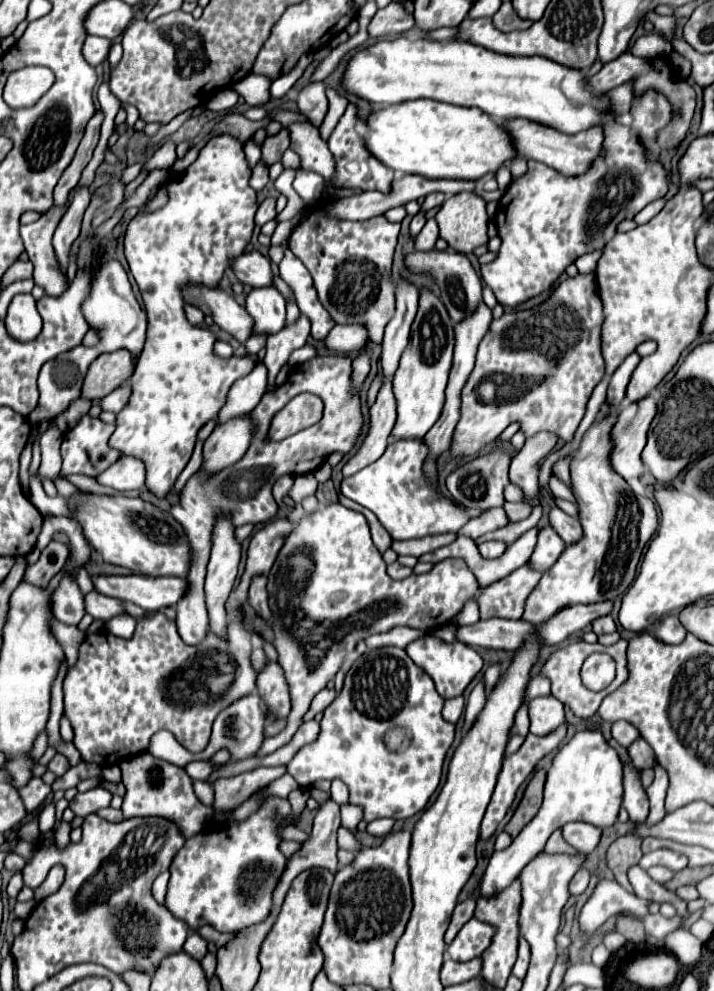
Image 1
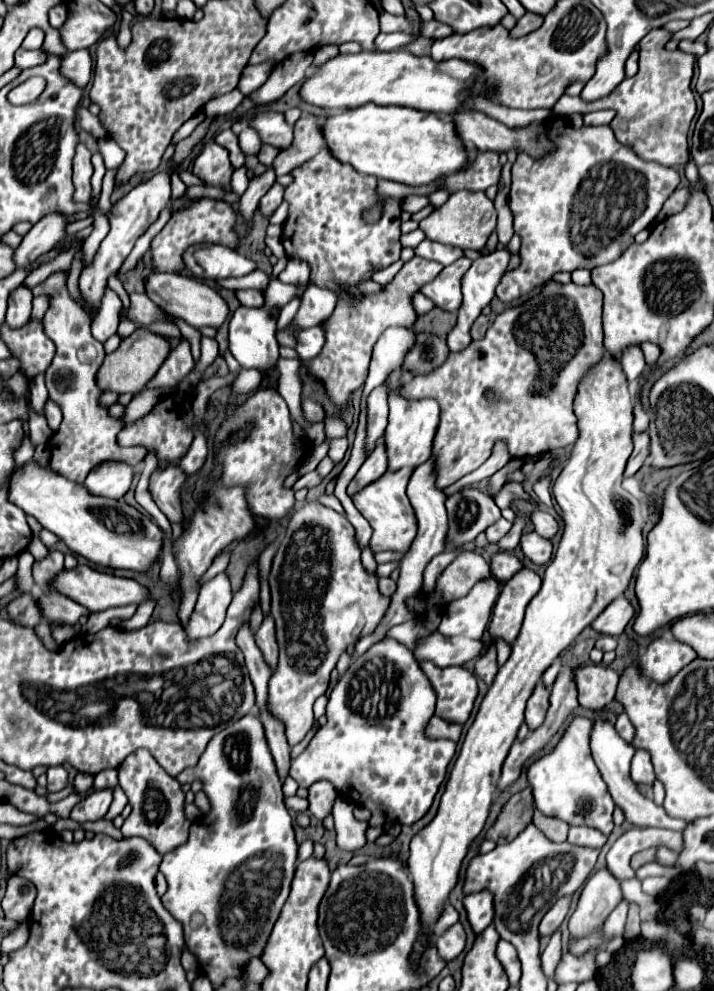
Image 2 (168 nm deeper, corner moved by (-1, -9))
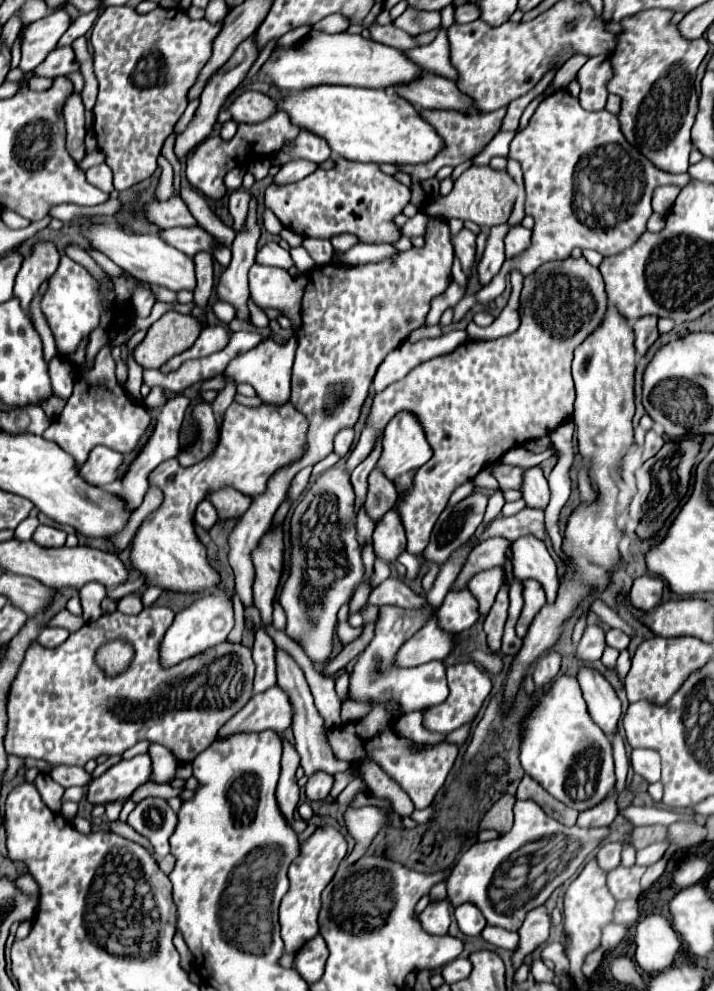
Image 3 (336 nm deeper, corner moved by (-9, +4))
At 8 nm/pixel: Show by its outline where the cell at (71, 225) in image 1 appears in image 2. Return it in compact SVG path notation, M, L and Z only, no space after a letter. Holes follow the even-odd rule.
M79 143L73 159L73 185L75 185L73 201L75 203L91 203L91 175L93 175L91 153L83 143Z

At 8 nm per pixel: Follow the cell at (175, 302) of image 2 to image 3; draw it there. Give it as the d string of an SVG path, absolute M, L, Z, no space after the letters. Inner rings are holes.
M83 222L81 234L89 240L91 248L109 256L119 268L123 268L125 272L129 272L131 276L135 276L139 280L145 280L149 284L167 286L169 290L175 290L175 292L193 290L197 284L193 260L187 258L183 252L175 250L173 246L167 246L155 234L133 234L133 232L125 232L121 228L111 228L107 224L93 224L93 222Z

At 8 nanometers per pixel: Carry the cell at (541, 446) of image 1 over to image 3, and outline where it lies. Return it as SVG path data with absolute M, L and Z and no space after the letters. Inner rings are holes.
M489 538L485 542L481 542L477 548L473 548L473 552L469 554L463 570L459 572L457 580L453 582L451 586L451 592L455 590L465 590L469 580L483 572L483 570L489 570L489 568L495 568L495 566L503 566L505 564L505 558L503 558L503 552L507 550L511 542L507 542L505 538Z

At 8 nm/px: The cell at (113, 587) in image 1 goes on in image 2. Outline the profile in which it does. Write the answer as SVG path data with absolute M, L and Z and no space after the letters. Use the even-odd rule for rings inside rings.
M79 565L73 571L65 569L63 575L59 575L59 579L55 579L55 587L57 587L59 593L75 599L77 603L87 607L89 611L105 611L109 607L121 607L121 605L141 605L147 599L151 599L149 589L139 585L137 581L125 579L125 577L113 577L113 575L107 575L107 573L99 573L99 571L91 569L89 565Z

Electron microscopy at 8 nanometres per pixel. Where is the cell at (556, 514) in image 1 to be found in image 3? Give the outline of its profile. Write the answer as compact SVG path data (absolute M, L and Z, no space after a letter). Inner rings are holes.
M541 466L525 468L519 492L521 492L527 506L541 508L541 510L547 506L547 502L549 502L549 486L547 486L547 480L543 476Z

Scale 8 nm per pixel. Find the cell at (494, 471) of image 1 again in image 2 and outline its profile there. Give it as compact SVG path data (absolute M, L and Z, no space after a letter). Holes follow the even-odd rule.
M465 487L459 493L447 497L447 513L447 549L471 543L479 533L501 519L501 511L489 491L479 491L477 487Z

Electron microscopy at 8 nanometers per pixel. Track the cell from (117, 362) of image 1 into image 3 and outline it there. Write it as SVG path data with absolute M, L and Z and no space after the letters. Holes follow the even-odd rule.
M169 310L149 326L145 340L135 348L135 360L143 368L161 368L175 354L191 348L201 330L199 318Z

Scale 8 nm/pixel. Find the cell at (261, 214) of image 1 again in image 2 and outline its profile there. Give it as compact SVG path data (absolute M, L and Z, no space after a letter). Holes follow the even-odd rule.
M275 183L275 185L267 191L267 195L261 199L261 203L259 203L259 213L269 219L281 203L283 203L283 187L281 187L279 183Z

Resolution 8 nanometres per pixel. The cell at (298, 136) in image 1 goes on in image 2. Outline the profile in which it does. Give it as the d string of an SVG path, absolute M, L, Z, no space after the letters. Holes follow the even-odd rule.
M263 111L251 121L251 127L259 131L263 143L269 143L277 149L287 149L293 143L293 127L285 121L283 113Z

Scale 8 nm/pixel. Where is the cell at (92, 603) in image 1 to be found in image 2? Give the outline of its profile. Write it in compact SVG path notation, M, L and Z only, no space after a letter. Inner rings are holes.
M57 593L57 595L39 595L39 601L43 603L43 617L51 623L65 623L75 625L79 617L89 617L91 611L73 599Z

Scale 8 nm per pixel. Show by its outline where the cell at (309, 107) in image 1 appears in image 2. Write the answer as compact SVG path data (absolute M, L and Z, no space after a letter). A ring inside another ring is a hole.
M315 115L301 117L295 123L295 143L287 151L281 151L273 161L277 177L291 173L291 169L311 159L311 155L315 155L323 147L323 143L325 139L323 139L321 121Z

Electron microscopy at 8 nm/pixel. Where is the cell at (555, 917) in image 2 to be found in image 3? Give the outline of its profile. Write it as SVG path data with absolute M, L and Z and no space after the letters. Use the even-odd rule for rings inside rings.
M539 906L525 916L521 928L517 930L519 944L511 954L513 970L517 970L523 964L527 954L531 954L533 950L545 944L545 940L549 938L549 926L551 926L551 916L545 910L545 906Z

